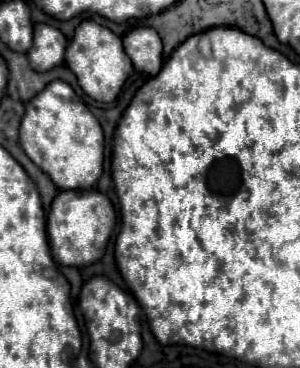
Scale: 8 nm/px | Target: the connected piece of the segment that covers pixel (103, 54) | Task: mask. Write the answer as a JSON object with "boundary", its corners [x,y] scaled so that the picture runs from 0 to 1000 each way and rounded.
{"boundary":[[[303,52],[277,57],[250,79],[250,95],[243,95],[237,117],[217,133],[217,177],[250,198],[270,242],[297,264],[310,264],[317,274],[350,274],[350,280],[363,280],[390,264],[390,253],[403,247],[417,215],[443,193],[443,171],[430,166],[430,155],[410,139],[403,101],[383,95],[350,68],[330,68]]]}

